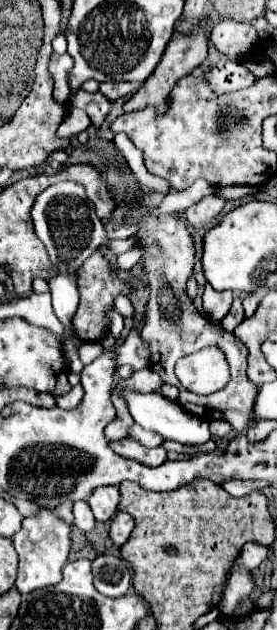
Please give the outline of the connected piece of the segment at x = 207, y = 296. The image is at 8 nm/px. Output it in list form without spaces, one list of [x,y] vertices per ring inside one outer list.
[[[209,284],[205,286],[205,292],[203,292],[203,310],[207,312],[207,316],[211,320],[221,322],[225,318],[225,314],[229,312],[231,302],[233,302],[233,292],[231,290],[217,292]]]

